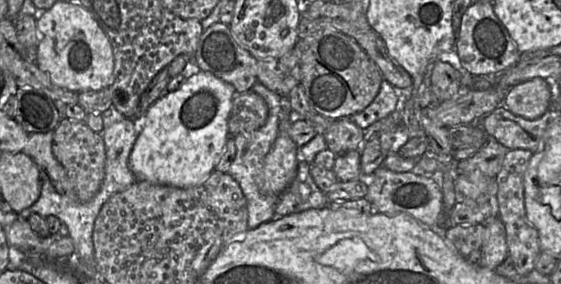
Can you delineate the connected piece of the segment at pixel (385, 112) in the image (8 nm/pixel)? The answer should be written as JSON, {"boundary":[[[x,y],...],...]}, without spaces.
{"boundary":[[[383,79],[377,96],[362,111],[349,117],[357,126],[367,129],[376,121],[392,114],[398,105],[398,89]]]}

